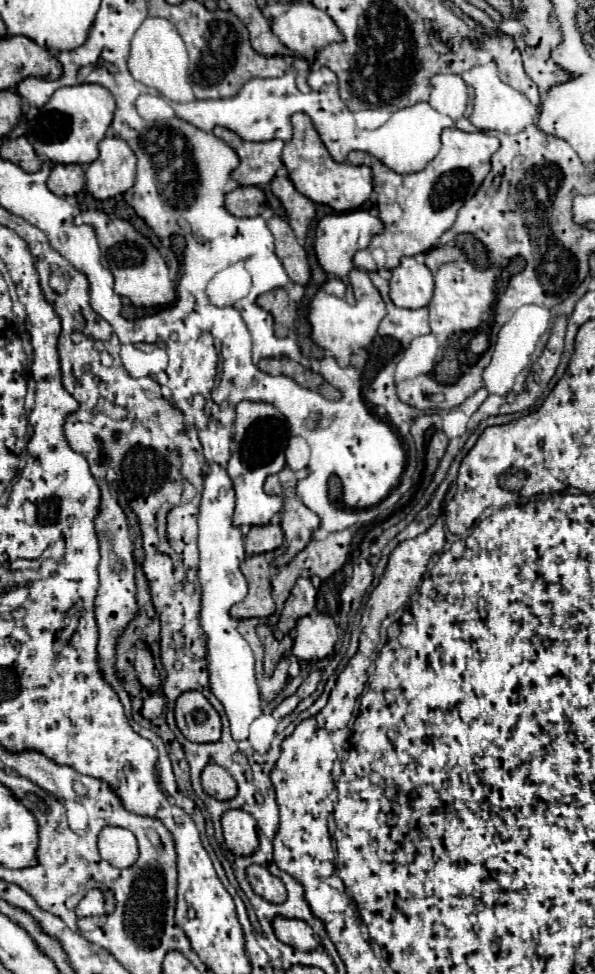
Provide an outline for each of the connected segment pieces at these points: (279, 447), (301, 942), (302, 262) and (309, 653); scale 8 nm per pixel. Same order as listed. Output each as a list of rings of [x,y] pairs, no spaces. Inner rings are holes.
[[[240,402],[236,406],[236,434],[234,434],[234,450],[228,462],[228,476],[232,478],[236,492],[236,510],[232,516],[232,524],[238,528],[266,526],[282,510],[280,496],[268,496],[264,492],[264,480],[270,474],[276,474],[284,468],[284,450],[290,440],[290,428],[284,416],[264,402]]]
[[[276,916],[272,920],[272,928],[274,928],[274,934],[280,942],[290,944],[296,950],[310,952],[312,948],[316,948],[320,944],[320,938],[314,934],[314,930],[304,920]]]
[[[280,216],[270,218],[266,224],[268,224],[270,232],[274,234],[274,240],[276,240],[276,250],[274,252],[280,258],[286,274],[290,276],[290,280],[294,284],[302,284],[304,286],[310,280],[310,268],[308,268],[306,252],[296,242],[290,224],[284,218],[280,218]]]
[[[308,614],[296,624],[296,638],[292,654],[298,660],[320,660],[326,658],[338,640],[336,622],[324,614]]]

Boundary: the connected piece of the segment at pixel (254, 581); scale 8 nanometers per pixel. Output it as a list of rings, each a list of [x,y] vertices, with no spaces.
[[[258,554],[258,556],[248,556],[242,564],[240,570],[248,580],[248,596],[230,608],[232,618],[266,618],[274,614],[276,606],[272,600],[272,590],[270,590],[270,562],[274,560],[272,554]]]

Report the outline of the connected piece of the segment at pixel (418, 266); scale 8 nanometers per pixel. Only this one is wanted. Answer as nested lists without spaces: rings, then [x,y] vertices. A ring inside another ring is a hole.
[[[402,258],[392,270],[390,300],[398,308],[422,308],[430,302],[434,288],[432,272],[416,258]]]

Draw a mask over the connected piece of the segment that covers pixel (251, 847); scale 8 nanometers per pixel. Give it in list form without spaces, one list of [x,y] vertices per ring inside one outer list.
[[[226,810],[222,814],[226,846],[236,856],[250,856],[258,848],[258,828],[252,814],[244,810]]]

